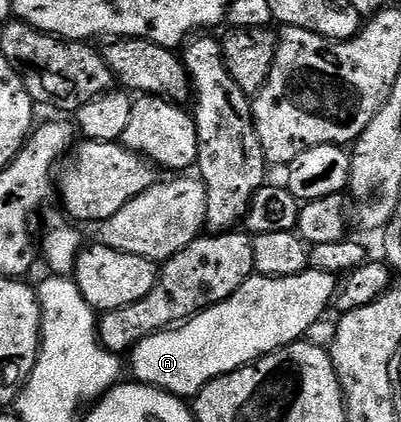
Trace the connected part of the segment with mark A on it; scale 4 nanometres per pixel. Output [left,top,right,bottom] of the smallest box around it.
[129,267,336,399]

